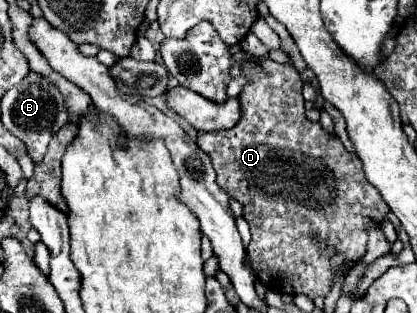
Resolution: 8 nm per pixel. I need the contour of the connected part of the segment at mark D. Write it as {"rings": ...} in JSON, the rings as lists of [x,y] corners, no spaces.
{"rings":[[[260,58],[260,64],[242,62],[242,74],[246,74],[248,84],[240,94],[240,122],[232,130],[200,132],[196,144],[210,156],[218,174],[216,182],[244,208],[244,218],[252,232],[246,260],[256,278],[268,290],[280,294],[326,296],[336,268],[330,266],[330,258],[322,256],[322,250],[334,246],[338,254],[346,256],[346,264],[362,258],[366,254],[368,230],[378,226],[378,220],[384,220],[390,210],[384,206],[380,194],[376,194],[376,188],[364,178],[360,158],[346,152],[338,136],[330,136],[318,122],[310,122],[304,116],[302,82],[294,66]]]}

